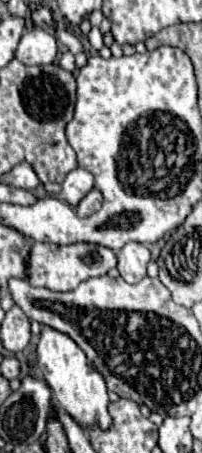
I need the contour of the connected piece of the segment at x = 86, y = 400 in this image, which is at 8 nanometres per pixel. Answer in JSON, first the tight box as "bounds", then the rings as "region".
{"bounds":[36,326,112,430],"region":[[[44,326],[36,354],[38,354],[36,368],[48,382],[56,404],[62,410],[66,410],[66,414],[70,414],[84,428],[98,426],[100,430],[110,430],[112,418],[108,412],[110,400],[108,400],[108,392],[106,392],[106,382],[104,382],[102,374],[96,372],[88,364],[84,352],[76,346],[76,342],[70,340],[66,334]]]}

